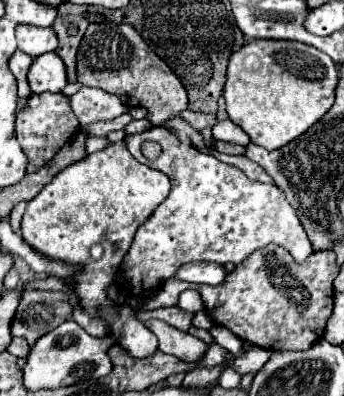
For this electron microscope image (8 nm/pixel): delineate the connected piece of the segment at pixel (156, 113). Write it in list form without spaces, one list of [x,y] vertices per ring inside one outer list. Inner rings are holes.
[[[90,23],[78,51],[78,81],[118,95],[128,107],[144,107],[152,125],[164,125],[188,107],[188,93],[172,69],[152,53],[130,25]]]

